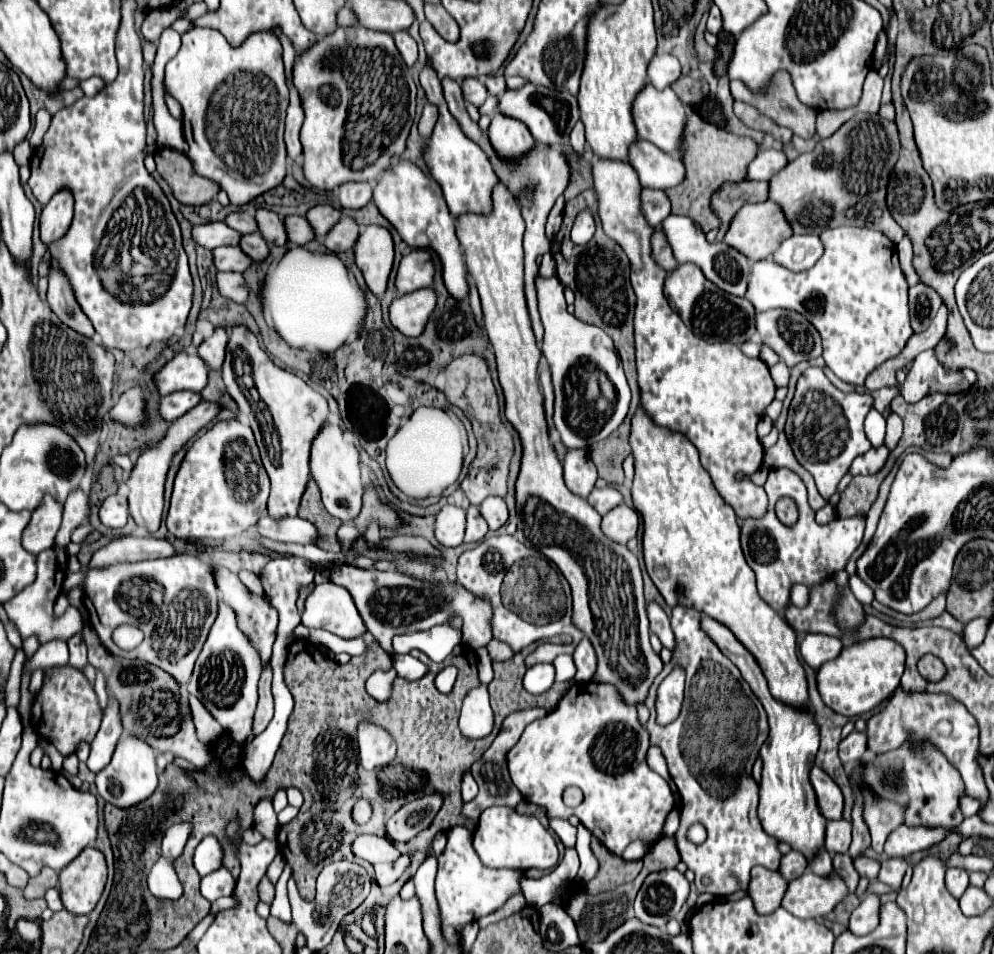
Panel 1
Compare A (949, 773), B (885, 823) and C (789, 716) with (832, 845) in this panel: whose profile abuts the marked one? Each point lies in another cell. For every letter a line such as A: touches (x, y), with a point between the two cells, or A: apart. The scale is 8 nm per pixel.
A: touches (850, 837)
B: apart
C: touches (824, 834)

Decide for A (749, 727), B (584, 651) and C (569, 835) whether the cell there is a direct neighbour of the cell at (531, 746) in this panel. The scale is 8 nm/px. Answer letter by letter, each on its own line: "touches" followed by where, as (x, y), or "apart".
A: touches (648, 736)
B: touches (582, 682)
C: touches (558, 817)

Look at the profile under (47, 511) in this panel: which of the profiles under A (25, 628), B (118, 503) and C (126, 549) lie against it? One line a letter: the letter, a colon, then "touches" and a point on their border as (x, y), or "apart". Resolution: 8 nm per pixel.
A: touches (45, 549)
B: apart
C: apart

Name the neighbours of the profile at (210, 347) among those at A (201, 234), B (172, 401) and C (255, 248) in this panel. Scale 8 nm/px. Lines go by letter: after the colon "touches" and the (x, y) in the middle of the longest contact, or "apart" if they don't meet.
A: apart
B: apart
C: apart

